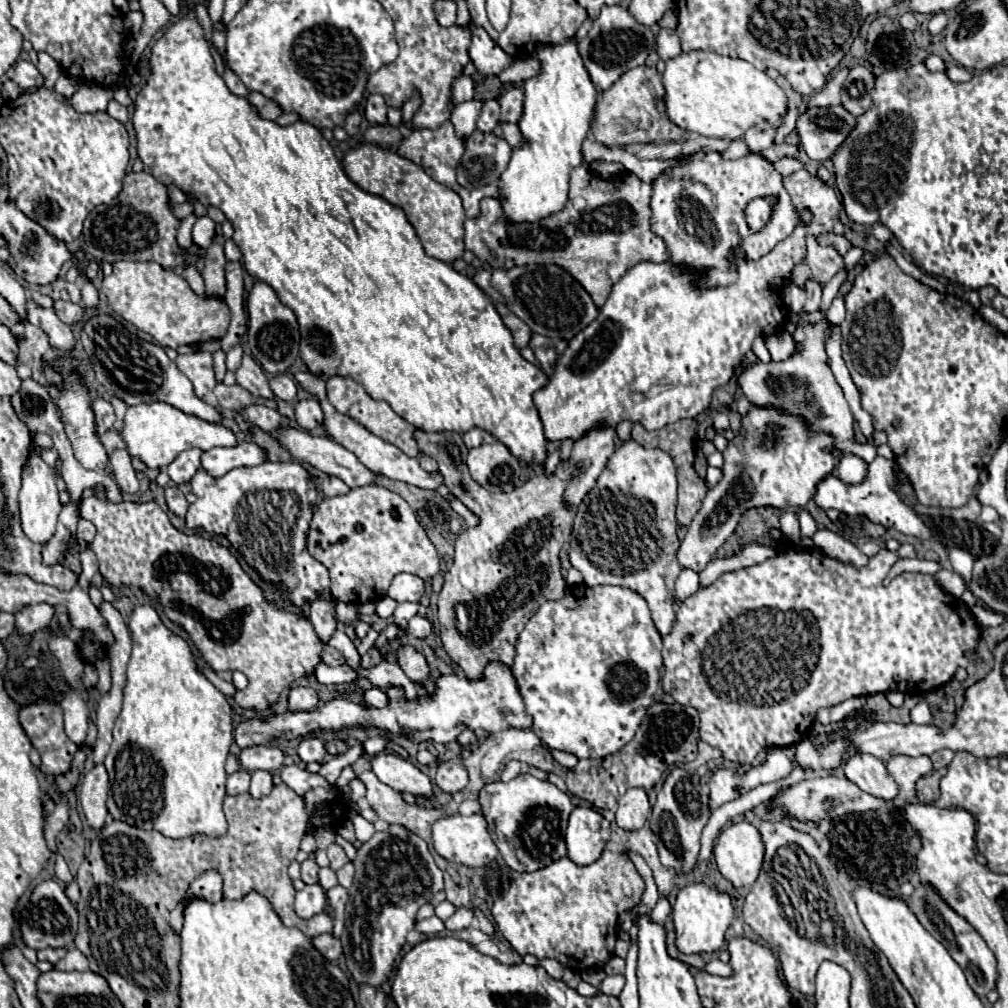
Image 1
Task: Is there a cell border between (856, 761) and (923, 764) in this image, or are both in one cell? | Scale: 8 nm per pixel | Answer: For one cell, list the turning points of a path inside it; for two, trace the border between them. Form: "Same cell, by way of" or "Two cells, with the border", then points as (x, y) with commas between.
Two cells, with the border (885, 762), (887, 772), (890, 774), (890, 777), (892, 777), (892, 779), (896, 782), (898, 788), (897, 797), (893, 800), (892, 803)

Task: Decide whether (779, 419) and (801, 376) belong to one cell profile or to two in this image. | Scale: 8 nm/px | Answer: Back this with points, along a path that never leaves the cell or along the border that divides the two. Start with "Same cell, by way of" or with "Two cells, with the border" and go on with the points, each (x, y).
Two cells, with the border (753, 406), (781, 406), (782, 409), (786, 410), (786, 413), (801, 414), (817, 430), (826, 430), (826, 433), (833, 435)

